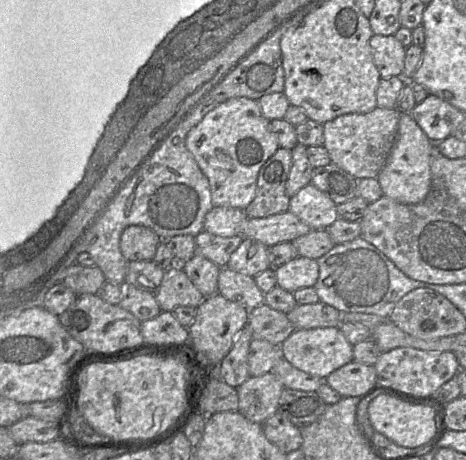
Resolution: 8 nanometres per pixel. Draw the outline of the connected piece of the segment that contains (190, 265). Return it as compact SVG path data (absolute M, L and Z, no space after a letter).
M194 256L177 269L180 269L180 272L202 293L204 298L218 293L218 276L221 268L212 261Z

